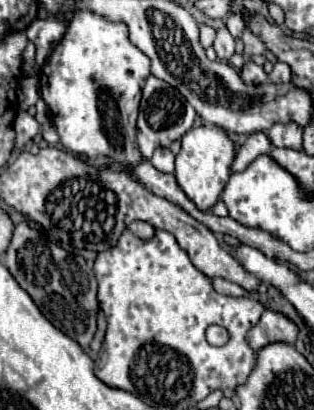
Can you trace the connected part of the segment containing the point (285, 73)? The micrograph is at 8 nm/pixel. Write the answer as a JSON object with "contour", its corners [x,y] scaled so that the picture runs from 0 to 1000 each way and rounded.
{"contour":[[[879,151],[873,171],[860,176],[860,195],[866,200],[924,200],[930,195],[930,171],[917,156],[904,151]]]}

